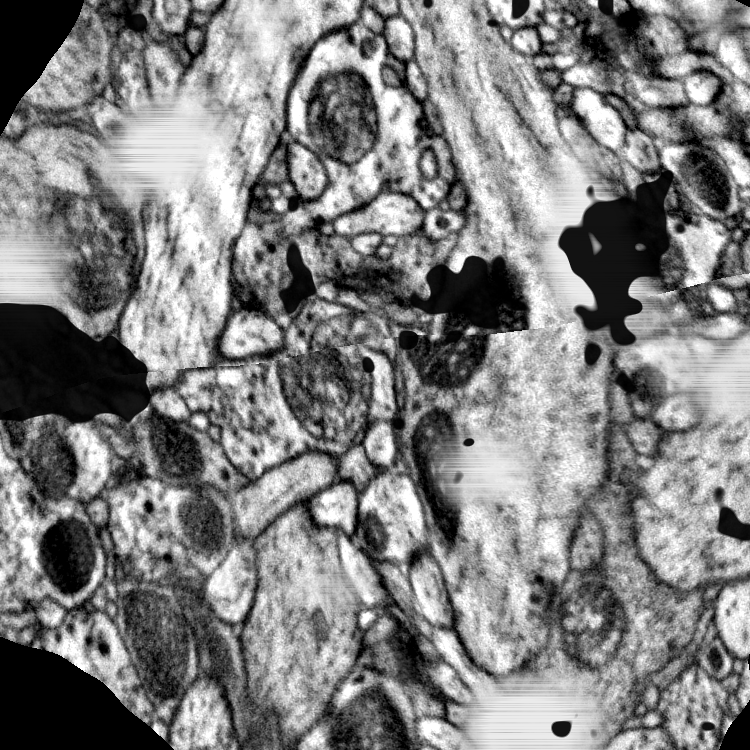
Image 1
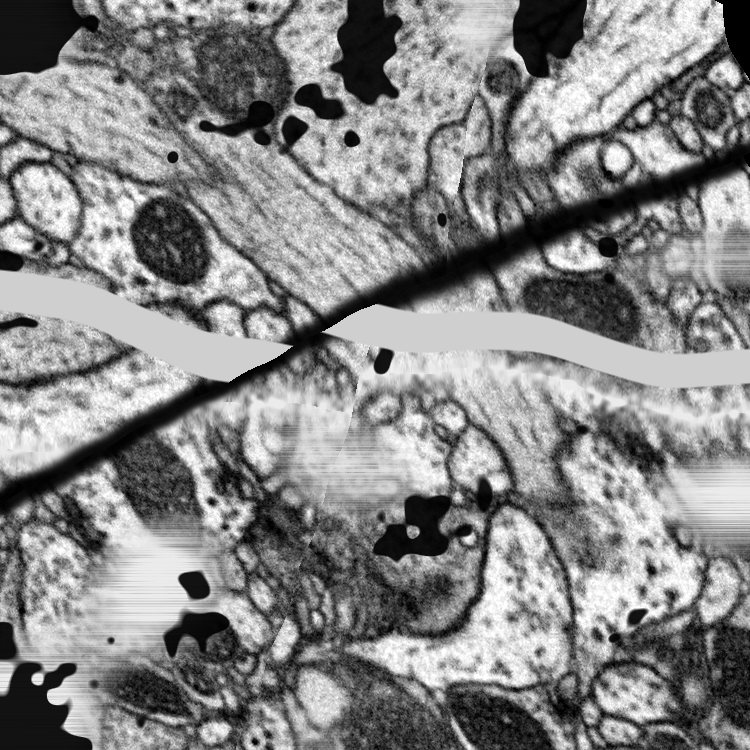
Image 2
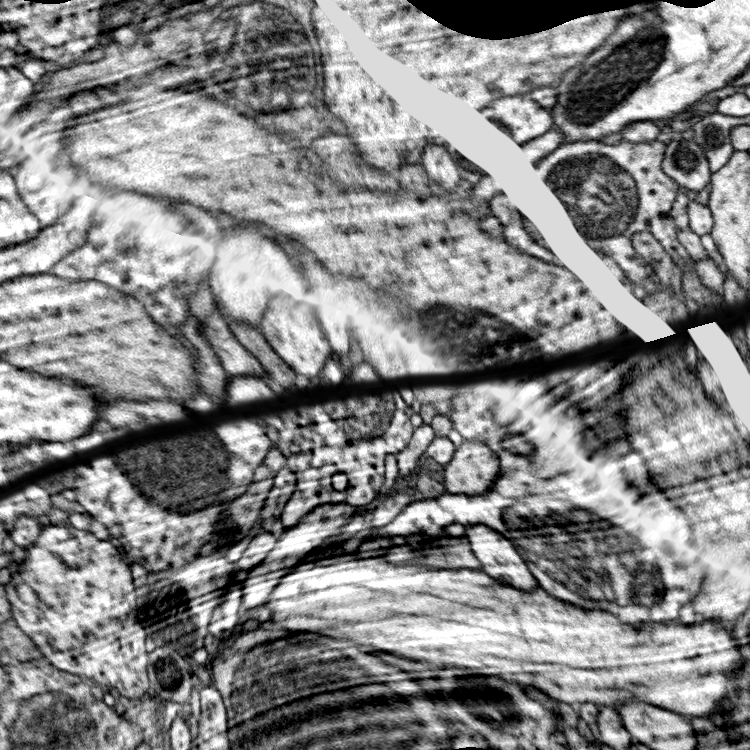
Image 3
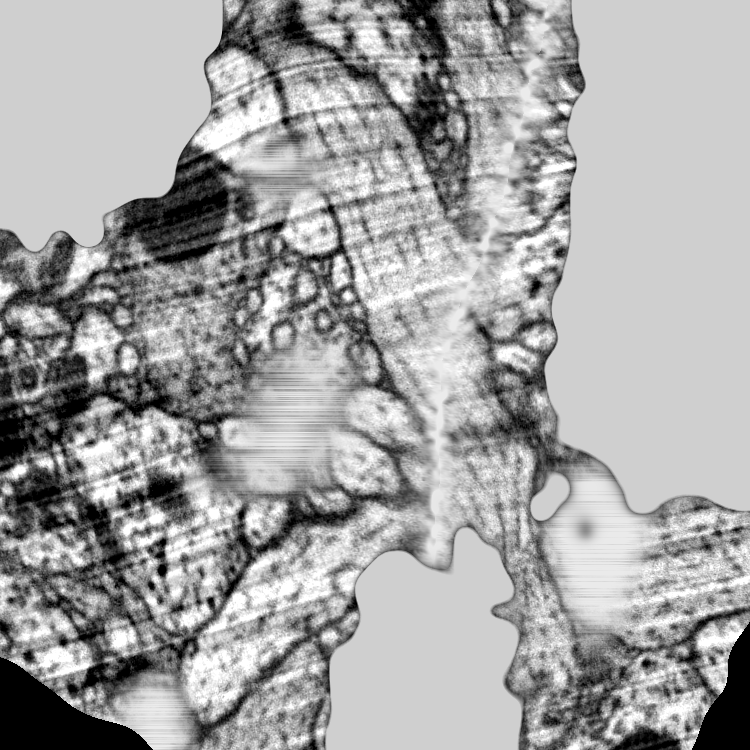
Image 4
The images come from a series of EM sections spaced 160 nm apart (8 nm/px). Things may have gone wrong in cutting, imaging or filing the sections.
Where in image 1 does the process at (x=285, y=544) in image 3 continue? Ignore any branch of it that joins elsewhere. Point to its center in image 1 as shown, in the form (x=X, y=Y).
(x=250, y=330)

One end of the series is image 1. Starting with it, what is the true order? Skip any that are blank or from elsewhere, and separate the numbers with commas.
1, 3, 2, 4

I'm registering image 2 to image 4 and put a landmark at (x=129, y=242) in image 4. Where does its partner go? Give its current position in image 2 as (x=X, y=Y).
(x=382, y=633)

